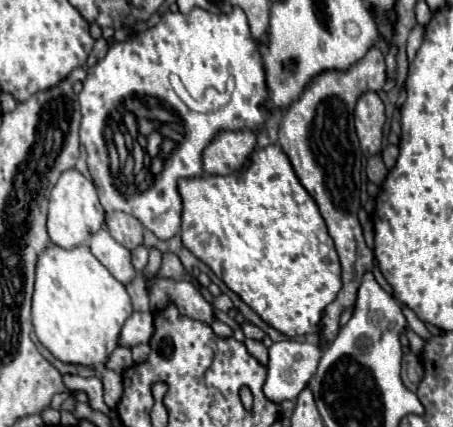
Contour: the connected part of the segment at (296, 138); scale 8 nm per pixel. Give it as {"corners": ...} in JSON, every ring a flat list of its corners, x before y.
{"corners":[[371,46,369,52,347,70,325,70,315,76,299,100,295,100,283,114,279,126,279,144,289,156,301,184,319,204,321,216,327,222,329,236,335,240,337,254,343,268,343,288,335,302,325,308,321,320,321,340,331,342,339,330,339,316,355,302,355,292,361,284,365,270,373,268,373,254,367,248,357,218,359,212,359,182,361,182,361,150,353,126,355,102,365,92,379,92,385,84,385,54,379,46]]}

